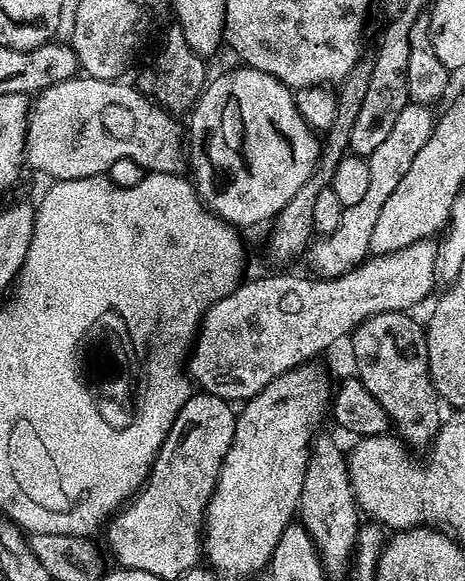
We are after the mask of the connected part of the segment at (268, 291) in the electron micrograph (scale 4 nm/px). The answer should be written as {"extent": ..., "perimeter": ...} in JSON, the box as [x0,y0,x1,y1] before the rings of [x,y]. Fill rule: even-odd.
{"extent":[187,239,438,403],"perimeter":[[[433,239],[416,241],[394,253],[373,255],[361,262],[351,273],[341,277],[314,279],[292,277],[287,271],[277,271],[274,277],[246,280],[226,297],[214,303],[201,319],[195,344],[187,358],[187,372],[198,390],[210,393],[230,403],[244,403],[259,395],[267,383],[296,365],[312,362],[324,349],[329,349],[340,337],[348,338],[367,317],[377,313],[412,310],[412,305],[425,301],[433,284],[438,284],[436,255],[438,242]]]}

